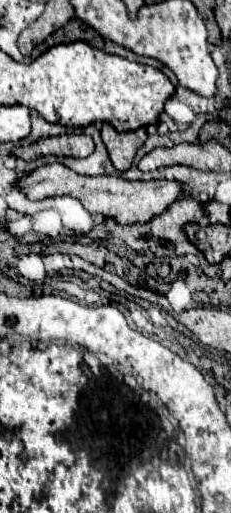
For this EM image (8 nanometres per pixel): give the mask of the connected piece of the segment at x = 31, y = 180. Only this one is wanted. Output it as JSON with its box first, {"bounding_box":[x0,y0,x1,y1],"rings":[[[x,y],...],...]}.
{"bounding_box":[19,163,183,225],"rings":[[[61,163],[45,165],[45,167],[39,167],[31,173],[27,173],[25,177],[19,179],[19,189],[29,199],[71,195],[71,197],[79,199],[93,217],[107,217],[107,219],[117,221],[119,225],[151,221],[153,215],[165,211],[167,205],[171,205],[183,193],[183,187],[175,181],[127,181],[127,179],[115,177],[115,175],[85,177],[85,175],[77,175],[75,171],[67,169]]]}

